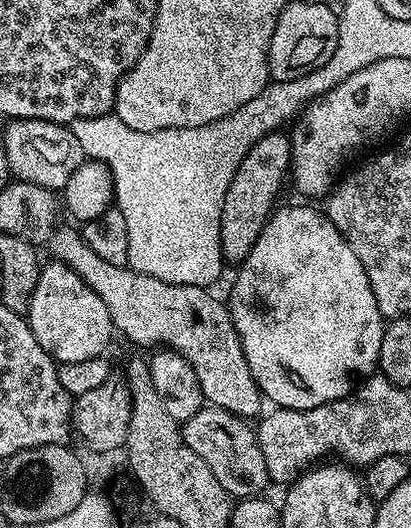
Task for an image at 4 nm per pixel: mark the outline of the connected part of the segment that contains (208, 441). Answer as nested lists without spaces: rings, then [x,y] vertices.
[[[204,407],[193,415],[193,419],[182,422],[183,442],[193,450],[217,475],[217,483],[225,487],[232,498],[242,499],[245,497],[257,497],[264,492],[263,488],[269,485],[265,459],[261,455],[259,438],[256,430],[251,429],[246,420],[235,414],[217,409]]]

